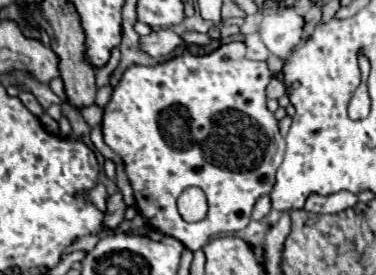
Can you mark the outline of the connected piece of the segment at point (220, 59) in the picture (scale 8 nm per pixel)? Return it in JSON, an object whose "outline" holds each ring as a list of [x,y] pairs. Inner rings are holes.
{"outline":[[[232,41],[220,45],[210,55],[192,55],[186,49],[182,55],[156,67],[132,65],[114,89],[110,103],[104,107],[104,141],[124,161],[138,213],[146,219],[150,229],[178,239],[190,251],[202,249],[218,233],[242,231],[250,223],[254,203],[272,191],[276,169],[282,163],[284,137],[278,133],[274,113],[266,107],[270,69],[264,61],[250,61],[244,55],[246,45]],[[178,111],[184,115],[180,117],[180,127],[186,127],[186,133],[178,133]],[[186,187],[200,187],[208,197],[208,215],[198,223],[186,223],[176,209],[176,199]]]}

